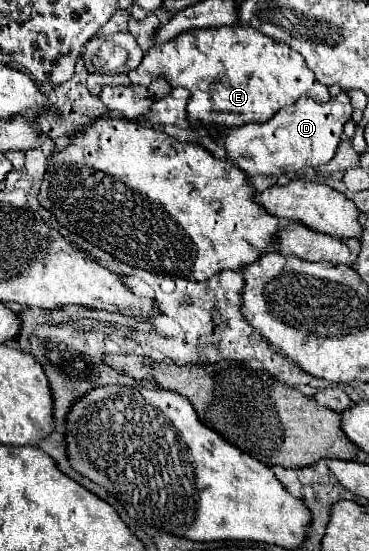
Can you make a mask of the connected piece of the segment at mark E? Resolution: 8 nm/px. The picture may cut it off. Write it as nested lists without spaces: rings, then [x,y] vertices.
[[[244,25],[180,33],[150,49],[142,65],[128,71],[130,81],[142,87],[148,87],[158,75],[164,75],[170,85],[186,85],[190,89],[188,117],[192,125],[216,123],[222,127],[240,127],[246,123],[264,123],[278,109],[292,105],[302,95],[318,103],[330,99],[328,87],[318,83],[298,51]]]

